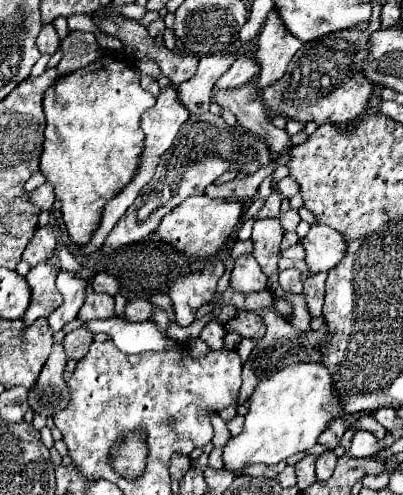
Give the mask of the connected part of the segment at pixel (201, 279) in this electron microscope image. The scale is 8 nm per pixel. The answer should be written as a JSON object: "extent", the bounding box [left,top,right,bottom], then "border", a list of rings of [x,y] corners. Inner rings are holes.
{"extent":[170,261,225,326],"border":[[[221,261],[213,262],[210,272],[216,274],[190,274],[184,278],[174,280],[170,288],[170,298],[176,312],[176,324],[178,326],[190,326],[194,322],[194,316],[203,304],[210,303],[215,297],[216,284],[225,271]]]}

